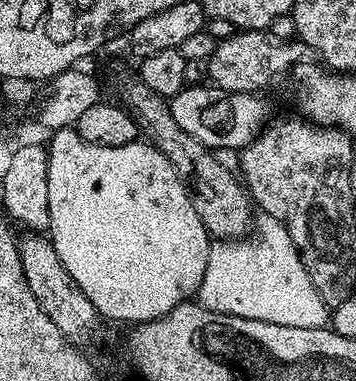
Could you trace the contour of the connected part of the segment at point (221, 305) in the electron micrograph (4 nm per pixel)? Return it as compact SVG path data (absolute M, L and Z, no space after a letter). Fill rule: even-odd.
M265 216L262 221L262 224L260 221L256 225L255 231L243 240L217 240L216 242L210 243L209 257L207 258L207 274L203 274L203 282L197 292L196 299L207 310L215 310L219 314L231 314L239 318L255 318L259 322L271 322L279 326L299 326L300 328L326 327L331 320L331 310L325 305L323 298L319 298L319 290L315 290L315 282L311 282L311 274L307 274L307 270L301 261L299 250L295 246L295 242L291 242L291 234L287 234L285 227L275 218Z

